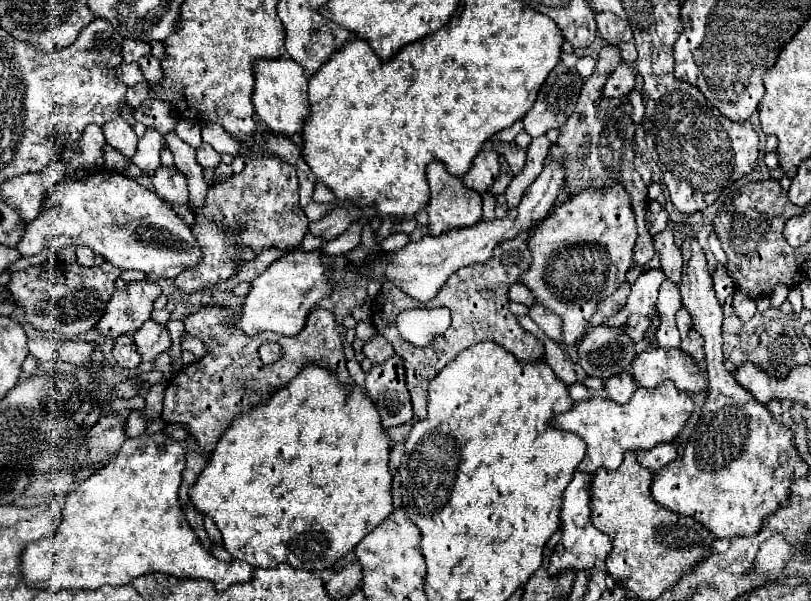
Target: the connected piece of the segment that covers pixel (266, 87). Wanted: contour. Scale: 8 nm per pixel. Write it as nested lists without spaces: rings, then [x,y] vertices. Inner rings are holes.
[[[280,56],[274,60],[258,60],[254,62],[254,92],[252,104],[256,116],[266,122],[276,134],[300,134],[304,116],[308,112],[306,96],[308,96],[308,76],[304,68],[290,60],[288,56]]]

